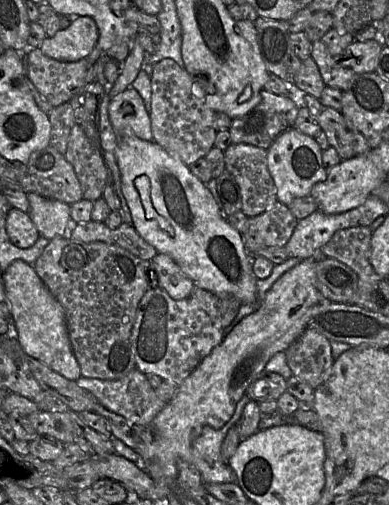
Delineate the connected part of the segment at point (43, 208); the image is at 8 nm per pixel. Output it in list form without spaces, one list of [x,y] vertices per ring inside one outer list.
[[[27,193],[27,199],[30,205],[29,215],[40,236],[51,240],[67,234],[71,222],[69,204],[36,193]]]

